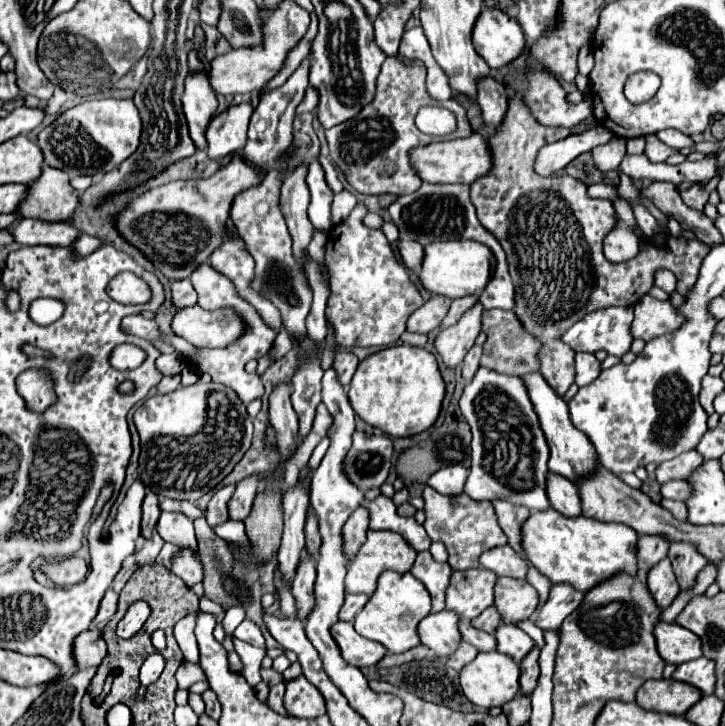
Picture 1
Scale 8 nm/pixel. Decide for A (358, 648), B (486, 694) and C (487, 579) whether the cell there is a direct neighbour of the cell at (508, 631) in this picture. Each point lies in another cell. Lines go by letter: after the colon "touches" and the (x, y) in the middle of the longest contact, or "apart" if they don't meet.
A: apart
B: touches (507, 655)
C: apart

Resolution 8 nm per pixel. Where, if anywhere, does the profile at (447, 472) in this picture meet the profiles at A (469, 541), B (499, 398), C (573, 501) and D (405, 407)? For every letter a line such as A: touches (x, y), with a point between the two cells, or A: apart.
A: touches (443, 493)
B: touches (467, 477)
C: apart
D: apart

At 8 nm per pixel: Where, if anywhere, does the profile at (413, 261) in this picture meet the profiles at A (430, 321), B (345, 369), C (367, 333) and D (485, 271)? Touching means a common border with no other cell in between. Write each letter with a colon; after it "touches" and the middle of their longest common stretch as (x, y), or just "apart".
A: apart
B: apart
C: touches (400, 260)
D: touches (421, 259)

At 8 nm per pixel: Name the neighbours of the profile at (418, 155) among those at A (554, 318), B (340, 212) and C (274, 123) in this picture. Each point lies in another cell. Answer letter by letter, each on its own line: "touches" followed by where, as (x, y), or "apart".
A: touches (491, 163)
B: apart
C: apart

